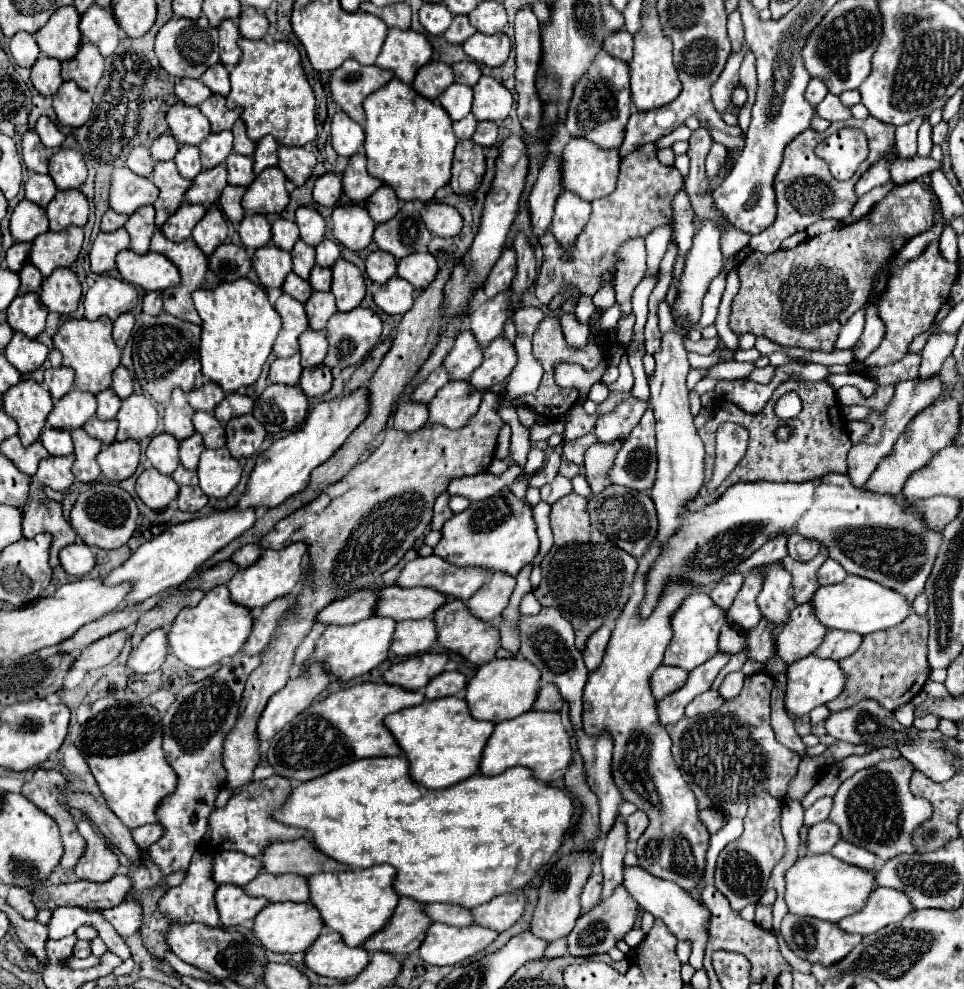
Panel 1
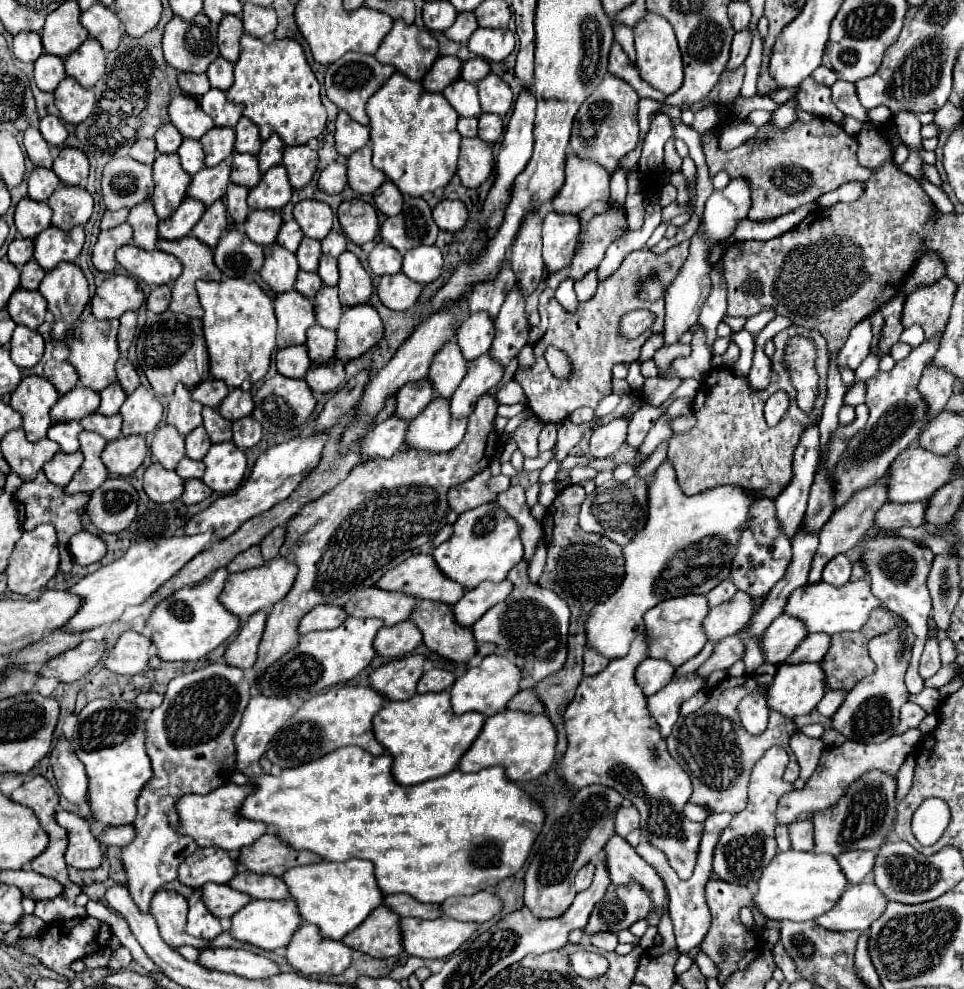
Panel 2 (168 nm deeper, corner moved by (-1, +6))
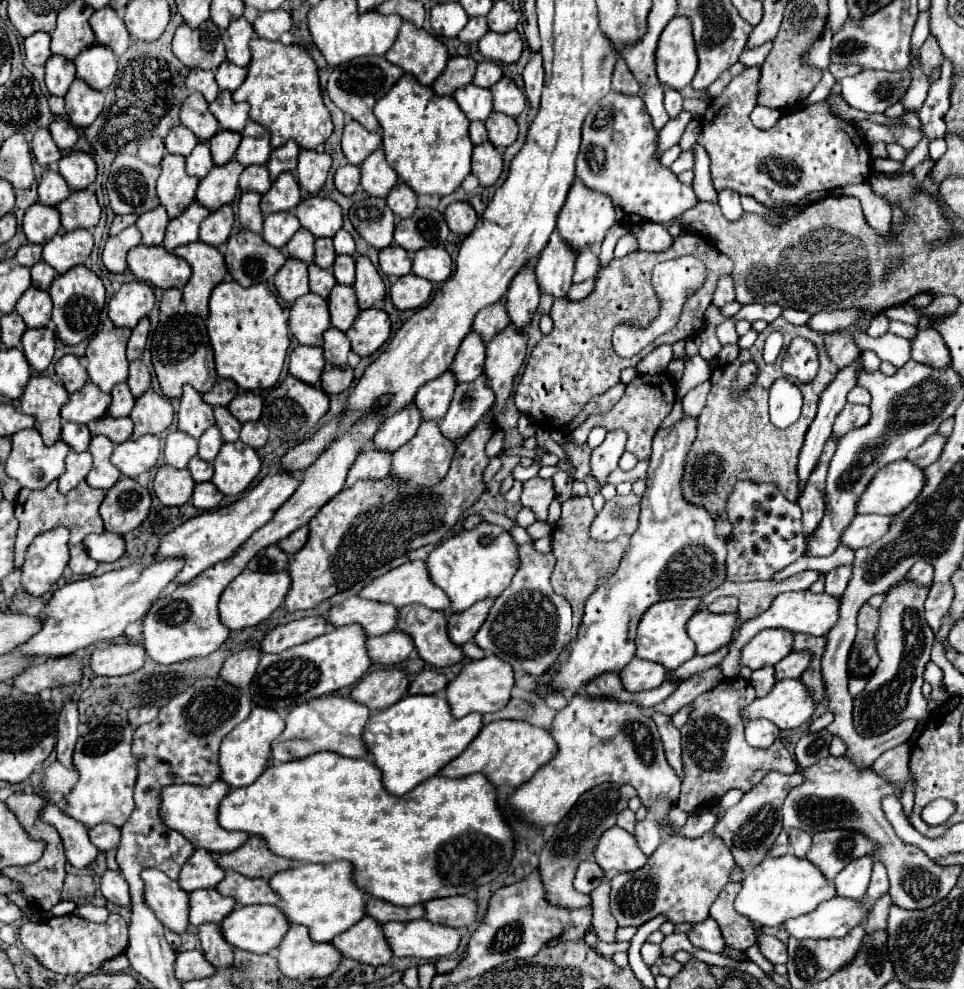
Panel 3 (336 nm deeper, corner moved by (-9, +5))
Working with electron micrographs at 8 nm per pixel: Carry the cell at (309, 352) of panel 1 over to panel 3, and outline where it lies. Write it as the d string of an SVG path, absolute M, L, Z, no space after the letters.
M330 327L324 333L324 359L330 365L344 365L346 357L350 353L350 341L344 331L338 331L336 327Z

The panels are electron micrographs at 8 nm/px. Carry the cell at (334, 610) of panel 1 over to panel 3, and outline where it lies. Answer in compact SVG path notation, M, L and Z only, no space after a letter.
M302 617L284 625L278 625L276 629L268 631L264 639L260 641L262 653L280 653L294 645L306 643L314 637L320 637L326 631L328 623L324 617Z

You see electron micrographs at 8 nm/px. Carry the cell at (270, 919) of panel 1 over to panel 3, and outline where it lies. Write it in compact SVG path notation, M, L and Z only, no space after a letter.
M248 905L236 907L222 919L220 933L236 949L256 955L270 953L286 935L288 923L276 905Z

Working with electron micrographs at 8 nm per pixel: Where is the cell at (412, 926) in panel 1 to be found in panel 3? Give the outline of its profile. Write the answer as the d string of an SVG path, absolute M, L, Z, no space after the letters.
M362 917L354 927L334 937L330 943L342 953L342 957L350 957L374 967L386 965L392 957L380 923L370 917Z

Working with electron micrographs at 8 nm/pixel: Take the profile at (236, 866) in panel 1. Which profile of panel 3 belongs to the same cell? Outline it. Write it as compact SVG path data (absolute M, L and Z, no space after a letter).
M196 849L194 855L190 855L190 859L184 863L178 877L178 885L186 893L192 893L196 889L216 887L222 879L224 879L224 871L218 867L212 853L204 849Z

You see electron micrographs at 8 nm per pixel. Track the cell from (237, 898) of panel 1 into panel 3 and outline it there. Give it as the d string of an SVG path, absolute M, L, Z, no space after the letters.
M198 889L190 893L190 925L220 923L234 907L236 901L232 897L220 895L216 889Z

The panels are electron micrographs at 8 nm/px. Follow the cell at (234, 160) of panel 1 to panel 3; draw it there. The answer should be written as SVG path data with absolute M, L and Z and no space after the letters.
M252 165L246 167L244 173L240 175L240 189L242 191L256 191L256 193L266 193L270 189L270 177L266 165Z

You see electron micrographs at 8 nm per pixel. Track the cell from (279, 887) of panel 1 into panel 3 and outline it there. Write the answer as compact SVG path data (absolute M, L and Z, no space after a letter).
M226 873L226 877L216 885L216 891L220 891L220 895L236 899L238 905L278 903L278 895L274 895L266 879L248 879L238 873Z

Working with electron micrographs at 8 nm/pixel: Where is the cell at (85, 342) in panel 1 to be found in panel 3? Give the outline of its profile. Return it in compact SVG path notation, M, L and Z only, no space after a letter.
M130 329L100 331L86 349L88 357L88 377L104 393L110 393L114 385L128 379L128 359L126 343L130 339Z

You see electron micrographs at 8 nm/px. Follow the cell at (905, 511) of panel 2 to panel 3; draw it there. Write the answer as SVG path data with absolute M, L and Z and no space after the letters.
M856 515L850 527L842 531L840 543L850 549L868 547L886 533L886 529L890 527L890 521L892 517L884 517L884 515Z

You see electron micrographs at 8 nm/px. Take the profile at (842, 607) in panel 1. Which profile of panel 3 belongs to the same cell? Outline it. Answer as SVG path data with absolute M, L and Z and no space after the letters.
M794 591L794 593L780 593L772 605L760 613L756 619L750 619L748 623L742 625L738 639L734 641L734 645L730 647L728 657L722 661L720 669L724 673L724 677L738 677L738 659L740 659L740 649L762 629L788 629L792 633L808 633L808 635L816 635L822 637L826 635L832 625L838 621L838 605L840 599L826 595L826 593L812 593L812 591Z

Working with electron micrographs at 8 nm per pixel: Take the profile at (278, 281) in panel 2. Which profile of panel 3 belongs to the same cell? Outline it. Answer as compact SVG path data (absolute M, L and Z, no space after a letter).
M288 259L284 267L276 273L274 285L276 285L278 295L284 301L294 303L298 297L310 291L308 289L308 265L298 259Z

